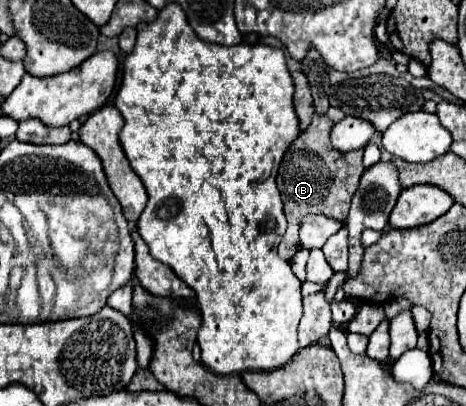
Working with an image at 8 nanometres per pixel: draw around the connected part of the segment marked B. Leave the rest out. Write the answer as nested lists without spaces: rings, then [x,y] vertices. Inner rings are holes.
[[[313,116],[309,128],[301,132],[297,142],[289,146],[283,156],[277,188],[281,192],[287,216],[287,232],[279,244],[279,256],[283,260],[291,260],[299,250],[299,224],[307,214],[325,214],[339,222],[345,222],[351,198],[359,186],[359,178],[365,170],[363,166],[363,150],[359,152],[337,152],[329,142],[329,130],[333,122],[327,116]]]

